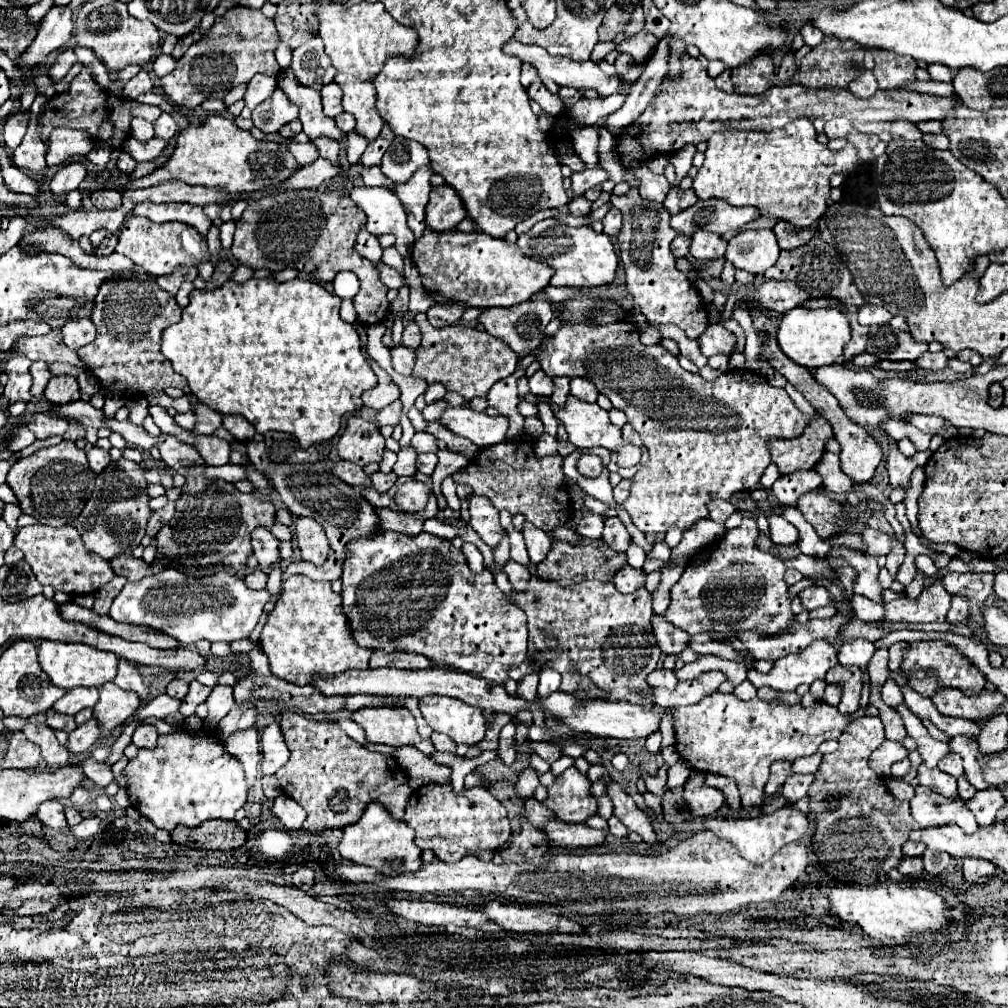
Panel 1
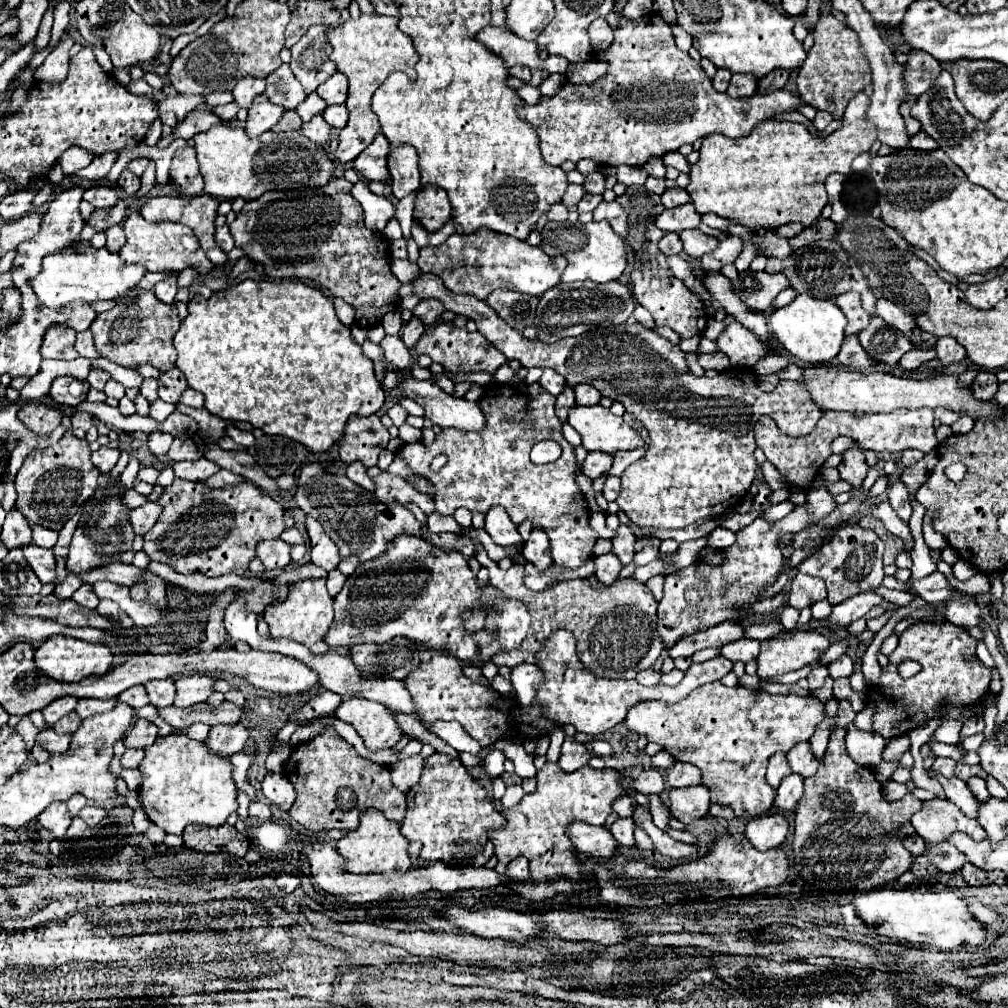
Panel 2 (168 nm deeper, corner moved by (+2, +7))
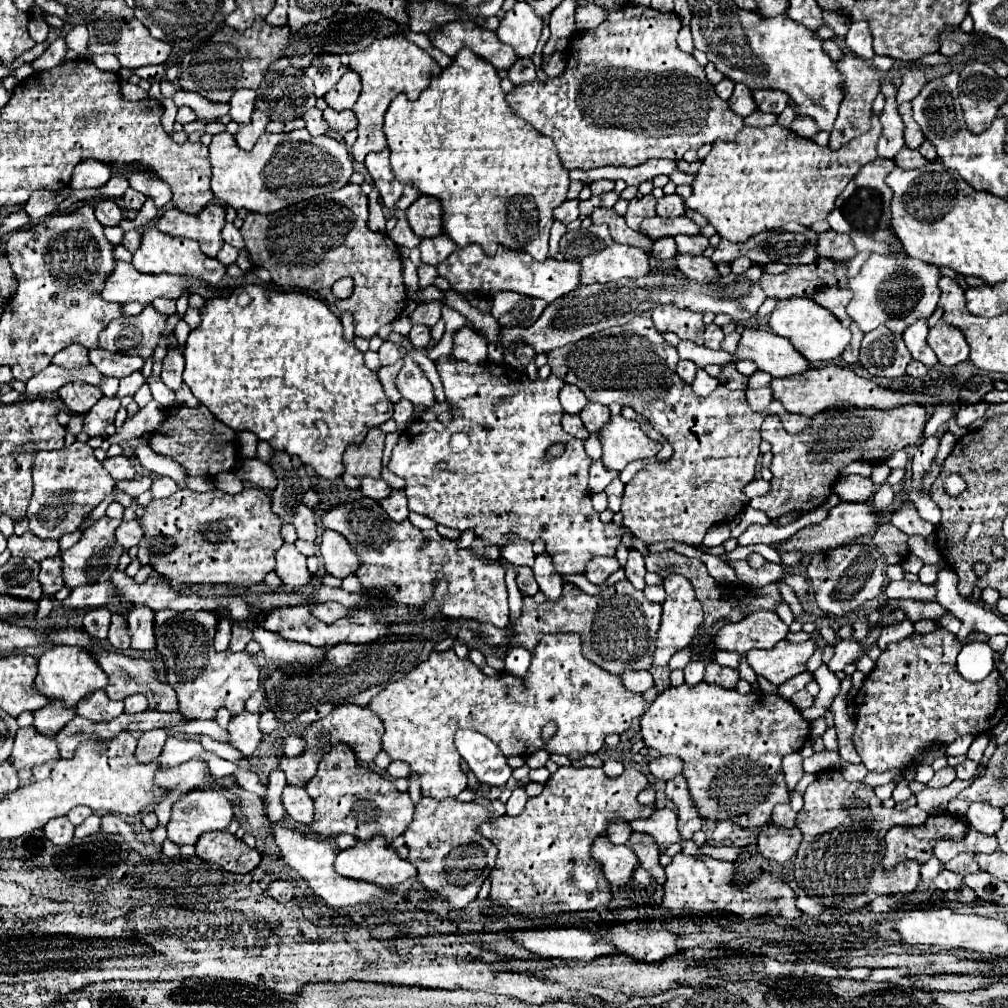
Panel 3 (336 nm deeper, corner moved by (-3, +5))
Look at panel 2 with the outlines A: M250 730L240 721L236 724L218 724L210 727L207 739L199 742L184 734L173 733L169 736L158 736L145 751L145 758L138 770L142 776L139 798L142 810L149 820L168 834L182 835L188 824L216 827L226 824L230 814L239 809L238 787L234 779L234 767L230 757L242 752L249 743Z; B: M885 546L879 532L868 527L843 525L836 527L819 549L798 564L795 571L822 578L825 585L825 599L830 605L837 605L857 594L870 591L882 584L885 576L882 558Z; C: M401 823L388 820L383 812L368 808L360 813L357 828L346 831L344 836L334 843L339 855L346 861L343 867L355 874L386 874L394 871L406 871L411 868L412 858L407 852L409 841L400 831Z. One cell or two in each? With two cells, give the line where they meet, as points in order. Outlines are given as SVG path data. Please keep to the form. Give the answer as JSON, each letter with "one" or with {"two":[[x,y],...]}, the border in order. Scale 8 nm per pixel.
{"A":{"two":[[204,741],[213,751],[229,757]]},"B":"one","C":"one"}

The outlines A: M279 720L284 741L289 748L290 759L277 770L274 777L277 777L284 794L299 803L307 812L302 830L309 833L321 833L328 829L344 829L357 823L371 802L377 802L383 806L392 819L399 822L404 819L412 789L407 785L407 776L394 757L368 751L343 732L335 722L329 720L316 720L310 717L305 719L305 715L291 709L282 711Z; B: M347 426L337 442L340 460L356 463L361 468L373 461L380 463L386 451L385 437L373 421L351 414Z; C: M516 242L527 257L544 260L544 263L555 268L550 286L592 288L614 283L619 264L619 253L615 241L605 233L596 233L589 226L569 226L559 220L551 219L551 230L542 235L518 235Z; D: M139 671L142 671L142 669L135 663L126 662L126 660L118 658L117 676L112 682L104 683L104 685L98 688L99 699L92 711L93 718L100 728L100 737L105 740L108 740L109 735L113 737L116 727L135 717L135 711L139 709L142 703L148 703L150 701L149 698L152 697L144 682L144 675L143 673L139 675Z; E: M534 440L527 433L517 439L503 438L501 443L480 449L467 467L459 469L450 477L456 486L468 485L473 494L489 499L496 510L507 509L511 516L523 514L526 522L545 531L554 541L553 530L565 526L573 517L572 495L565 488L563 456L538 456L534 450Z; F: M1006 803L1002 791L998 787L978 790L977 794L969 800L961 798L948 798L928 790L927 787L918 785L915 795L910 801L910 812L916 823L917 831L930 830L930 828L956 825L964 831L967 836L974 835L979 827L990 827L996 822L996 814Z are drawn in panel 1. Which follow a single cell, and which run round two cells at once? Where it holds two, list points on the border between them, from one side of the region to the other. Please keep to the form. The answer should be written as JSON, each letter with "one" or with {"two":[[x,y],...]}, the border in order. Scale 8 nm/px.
{"A":"one","B":"one","C":"one","D":{"two":[[112,682],[125,690],[131,690],[141,703]]},"E":"one","F":{"two":[[965,801],[963,804],[980,826]]}}

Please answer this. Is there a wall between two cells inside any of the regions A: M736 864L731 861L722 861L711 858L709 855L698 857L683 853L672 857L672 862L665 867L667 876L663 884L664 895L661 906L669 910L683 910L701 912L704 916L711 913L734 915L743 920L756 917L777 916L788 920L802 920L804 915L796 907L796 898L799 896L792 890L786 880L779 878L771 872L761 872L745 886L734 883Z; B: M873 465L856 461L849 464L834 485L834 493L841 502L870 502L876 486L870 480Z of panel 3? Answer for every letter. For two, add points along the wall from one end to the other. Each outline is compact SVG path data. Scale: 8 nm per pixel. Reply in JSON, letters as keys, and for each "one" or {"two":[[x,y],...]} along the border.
{"A":"one","B":{"two":[[841,477],[858,474],[869,478]]}}

